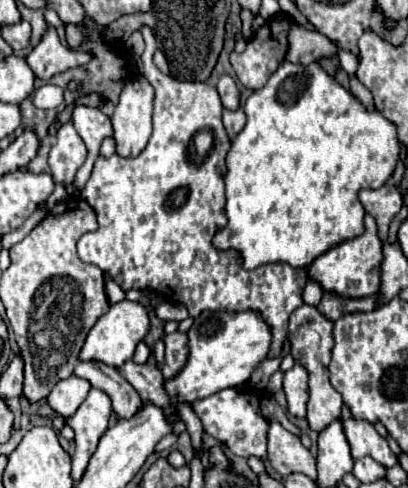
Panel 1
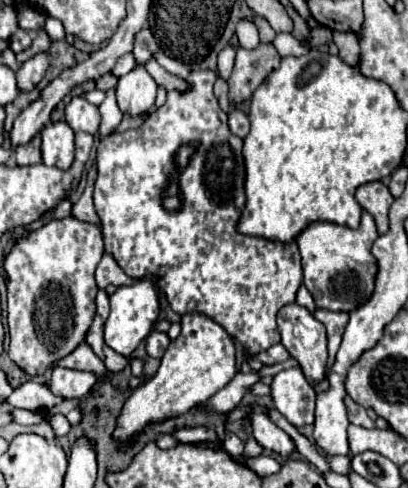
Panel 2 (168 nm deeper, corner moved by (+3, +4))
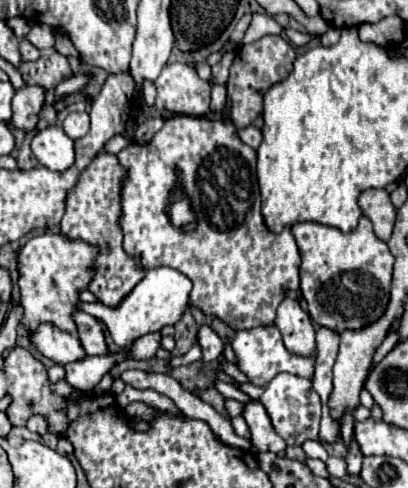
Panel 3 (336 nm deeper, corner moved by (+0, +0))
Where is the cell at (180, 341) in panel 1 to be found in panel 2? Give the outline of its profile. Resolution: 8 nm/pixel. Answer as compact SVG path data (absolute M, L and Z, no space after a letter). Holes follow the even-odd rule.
M151 331L151 335L147 337L147 353L149 355L163 355L163 351L167 349L169 343L171 343L171 339L167 333Z

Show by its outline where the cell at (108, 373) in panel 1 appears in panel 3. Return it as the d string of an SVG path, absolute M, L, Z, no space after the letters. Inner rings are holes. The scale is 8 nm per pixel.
M40 323L38 329L28 331L30 341L34 343L34 347L48 359L52 359L54 363L70 363L74 359L82 359L82 355L86 355L86 351L82 351L82 347L78 347L78 337L70 335L50 323Z

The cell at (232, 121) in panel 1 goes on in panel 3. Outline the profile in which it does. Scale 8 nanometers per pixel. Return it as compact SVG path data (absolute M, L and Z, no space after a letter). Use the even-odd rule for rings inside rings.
M254 125L240 129L238 135L240 135L240 139L242 139L246 145L250 145L252 149L258 149L260 143L262 143L262 133L260 133L260 129L256 129Z

